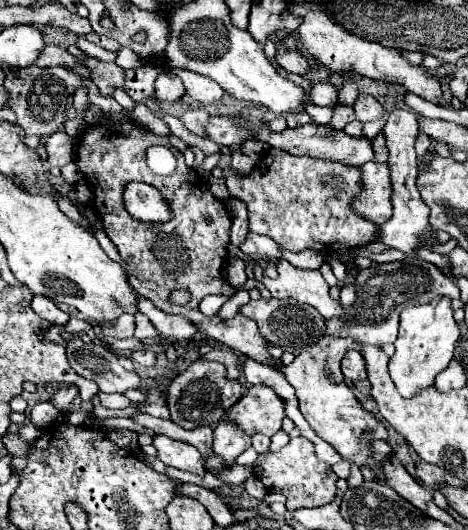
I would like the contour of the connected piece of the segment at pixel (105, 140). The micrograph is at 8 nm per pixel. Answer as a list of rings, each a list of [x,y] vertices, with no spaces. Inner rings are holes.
[[[127,119],[125,123],[119,123],[117,129],[111,125],[91,129],[79,145],[75,161],[79,171],[93,187],[93,207],[103,221],[105,233],[115,243],[121,261],[129,265],[127,279],[133,291],[149,299],[157,309],[165,313],[179,313],[189,317],[207,337],[221,341],[245,357],[283,373],[283,369],[271,357],[267,341],[259,333],[255,321],[247,321],[245,317],[237,315],[229,321],[221,321],[219,317],[205,317],[199,311],[199,303],[205,295],[235,295],[235,289],[223,279],[223,261],[227,261],[231,217],[227,207],[215,199],[209,189],[197,189],[197,175],[183,161],[177,161],[177,169],[171,175],[155,175],[145,161],[145,151],[151,145],[153,135],[135,121]],[[131,181],[143,181],[161,191],[163,199],[171,207],[171,219],[167,223],[139,221],[127,213],[123,205],[123,189]],[[179,287],[191,293],[191,301],[183,307],[169,303],[169,293]]]

